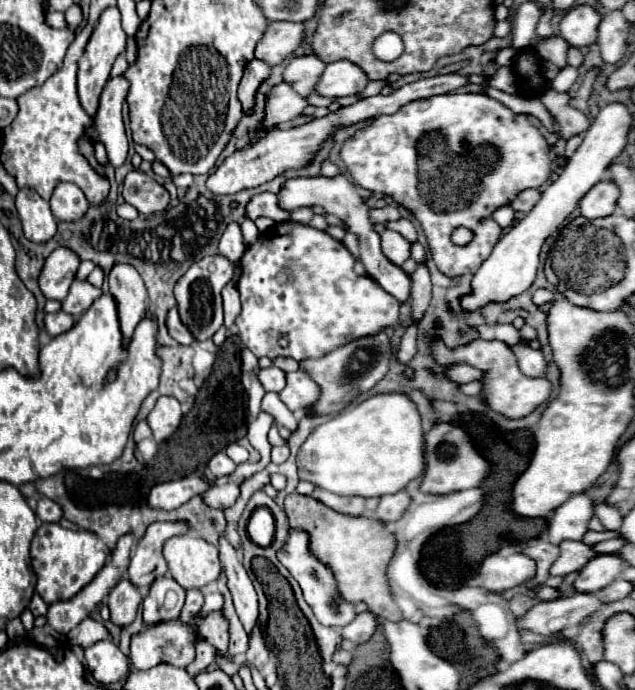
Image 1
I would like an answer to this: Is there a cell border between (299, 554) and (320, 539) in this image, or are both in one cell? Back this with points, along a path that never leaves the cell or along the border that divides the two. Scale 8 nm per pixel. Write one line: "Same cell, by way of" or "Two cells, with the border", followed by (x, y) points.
Two cells, with the border (291, 530), (307, 533), (308, 548), (311, 555), (331, 569), (335, 576), (340, 596), (345, 601), (348, 601), (348, 604), (357, 606)

